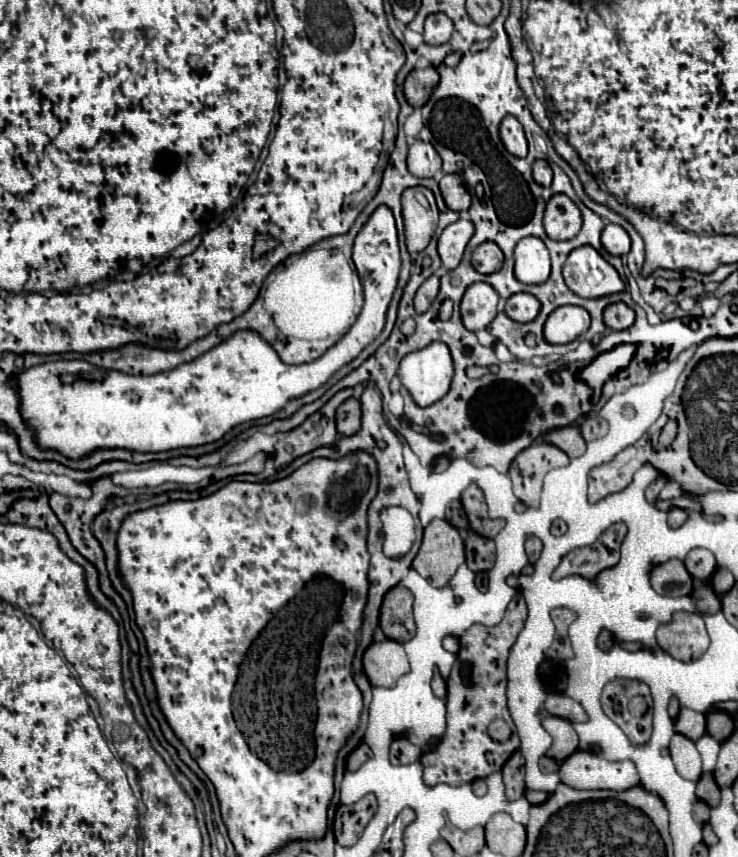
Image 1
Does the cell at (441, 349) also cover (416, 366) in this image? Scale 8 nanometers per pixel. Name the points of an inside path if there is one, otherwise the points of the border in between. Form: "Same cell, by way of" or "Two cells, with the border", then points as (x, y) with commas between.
Same cell, by way of (416, 362)

